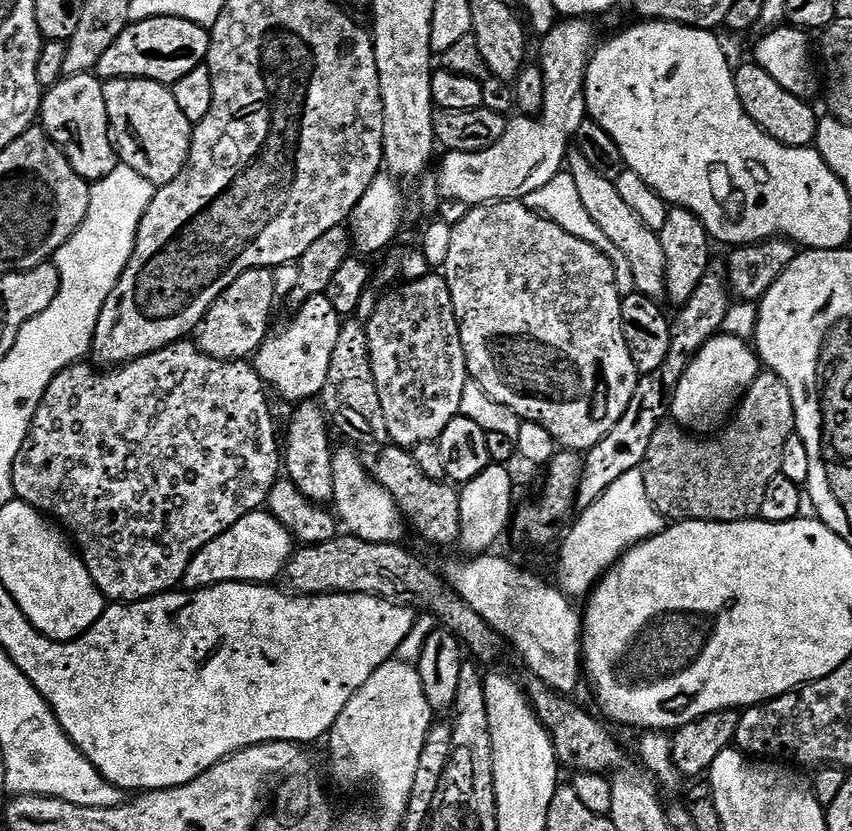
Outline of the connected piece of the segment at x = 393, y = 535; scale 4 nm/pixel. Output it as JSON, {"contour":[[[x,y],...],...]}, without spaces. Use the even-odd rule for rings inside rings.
{"contour":[[[337,447],[332,453],[332,474],[334,476],[335,515],[351,535],[375,544],[394,544],[403,541],[405,521],[395,498],[372,477],[371,471],[363,464],[351,447]]]}

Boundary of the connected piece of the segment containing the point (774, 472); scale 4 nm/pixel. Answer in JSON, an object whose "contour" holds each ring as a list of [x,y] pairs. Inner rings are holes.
{"contour":[[[761,371],[760,375],[754,378],[752,385],[741,395],[730,419],[715,438],[701,438],[675,422],[660,423],[654,431],[642,465],[646,494],[650,494],[653,506],[672,522],[682,520],[727,522],[759,517],[766,486],[770,486],[770,478],[780,475],[782,450],[786,447],[786,438],[793,436],[795,431],[796,415],[790,386],[786,386],[786,382],[778,372]]]}

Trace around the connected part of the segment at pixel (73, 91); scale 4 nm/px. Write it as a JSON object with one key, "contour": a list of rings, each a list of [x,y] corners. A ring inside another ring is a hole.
{"contour":[[[80,72],[59,80],[43,93],[39,119],[44,131],[64,151],[70,166],[74,166],[82,179],[95,182],[117,168],[118,153],[112,143],[112,130],[108,127],[104,86],[99,76]]]}

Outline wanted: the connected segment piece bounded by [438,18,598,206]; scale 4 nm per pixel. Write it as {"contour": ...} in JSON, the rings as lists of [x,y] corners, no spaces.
{"contour":[[[564,18],[547,32],[540,43],[538,63],[544,69],[546,78],[546,94],[544,95],[544,111],[539,117],[517,115],[517,120],[507,121],[502,138],[489,148],[480,152],[445,151],[444,161],[440,164],[438,177],[439,195],[443,199],[457,199],[469,206],[494,204],[497,200],[520,200],[534,194],[534,190],[542,190],[550,178],[554,178],[565,167],[577,130],[588,116],[584,79],[588,73],[588,61],[597,47],[596,32],[592,29],[593,21],[588,18]]]}

